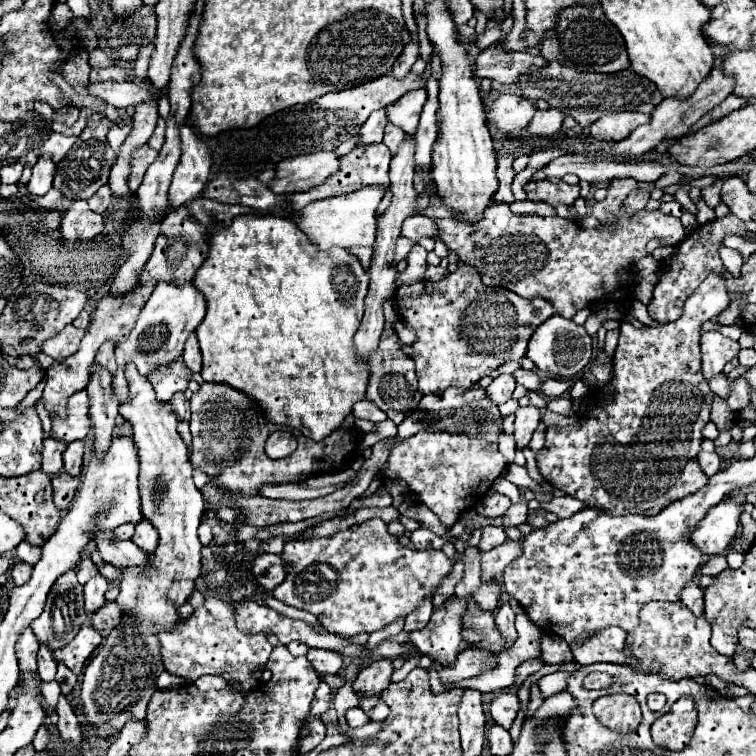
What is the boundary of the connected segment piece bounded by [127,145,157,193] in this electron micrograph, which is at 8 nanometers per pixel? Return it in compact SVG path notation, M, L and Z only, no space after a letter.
M143 145L141 149L137 149L137 151L133 153L131 173L129 173L129 179L127 179L131 193L137 193L137 189L139 189L139 185L141 185L141 179L143 179L147 167L149 167L155 159L157 159L157 151L149 149L147 145Z

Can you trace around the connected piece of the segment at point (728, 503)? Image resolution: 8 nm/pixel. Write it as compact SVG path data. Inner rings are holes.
M723 499L697 523L689 539L705 555L725 553L737 535L741 513L743 503L739 499Z

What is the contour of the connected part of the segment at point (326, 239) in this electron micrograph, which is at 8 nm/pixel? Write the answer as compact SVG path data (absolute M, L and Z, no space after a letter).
M363 187L359 191L331 197L331 199L319 199L315 203L309 203L303 207L299 217L301 231L319 247L371 247L375 243L375 223L377 223L377 207L385 195L385 187Z

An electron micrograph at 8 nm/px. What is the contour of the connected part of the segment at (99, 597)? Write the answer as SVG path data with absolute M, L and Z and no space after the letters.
M93 577L85 583L85 611L93 613L105 603L105 591L109 589L109 583L105 577Z

